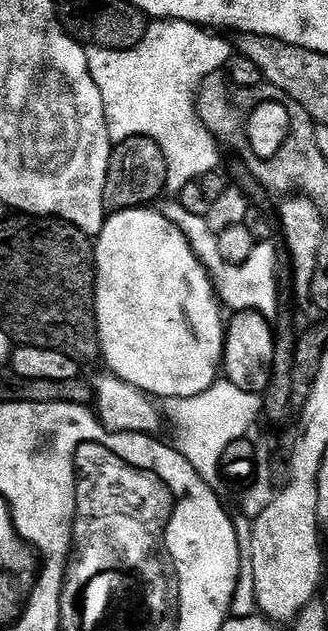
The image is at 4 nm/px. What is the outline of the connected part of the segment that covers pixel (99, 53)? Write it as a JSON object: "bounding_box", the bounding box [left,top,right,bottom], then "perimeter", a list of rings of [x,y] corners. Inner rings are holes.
{"bounding_box":[86,19,232,193],"perimeter":[[[183,19],[154,21],[147,26],[142,40],[135,47],[115,49],[113,47],[86,47],[88,69],[100,97],[104,101],[106,124],[111,144],[117,145],[123,139],[143,135],[155,139],[166,153],[166,191],[177,193],[196,177],[204,177],[210,171],[218,171],[218,147],[213,135],[198,122],[196,92],[210,75],[218,75],[230,60],[232,43],[221,39],[221,34],[200,27],[196,23],[185,23]]]}

